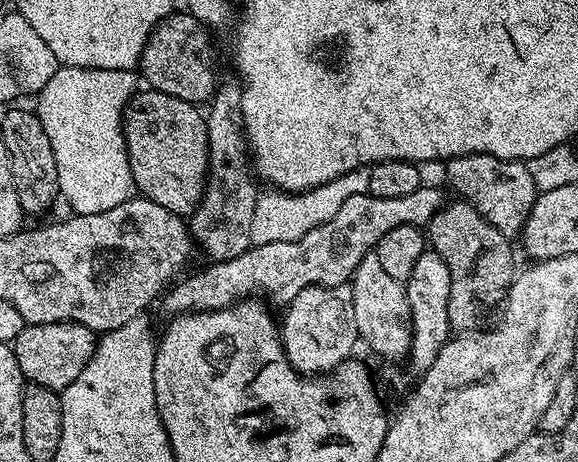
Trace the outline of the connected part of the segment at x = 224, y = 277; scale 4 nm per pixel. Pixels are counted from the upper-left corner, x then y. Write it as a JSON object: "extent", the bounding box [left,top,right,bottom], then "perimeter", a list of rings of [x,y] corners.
{"extent":[161,186,444,318],"perimeter":[[[430,186],[413,190],[413,194],[404,194],[402,198],[377,198],[366,191],[354,194],[351,198],[345,198],[333,218],[309,230],[296,241],[250,246],[235,258],[212,263],[209,266],[212,268],[203,268],[192,276],[184,275],[176,279],[164,291],[161,304],[168,312],[168,317],[174,318],[185,312],[228,308],[236,300],[251,298],[263,291],[262,295],[272,305],[286,306],[293,298],[297,298],[297,294],[301,294],[301,290],[314,284],[328,288],[348,283],[361,258],[372,255],[377,242],[381,242],[389,230],[406,224],[423,228],[442,210],[444,203],[442,190]]]}

